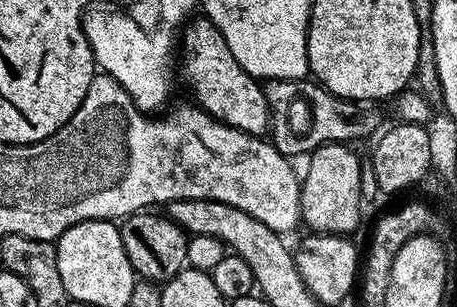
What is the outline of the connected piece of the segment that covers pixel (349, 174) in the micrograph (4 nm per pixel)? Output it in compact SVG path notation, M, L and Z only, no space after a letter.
M327 142L323 146L319 146L316 150L311 151L309 155L309 161L311 163L307 166L307 175L304 173L301 178L301 185L299 187L299 195L301 196L301 212L303 217L301 219L302 225L308 226L308 231L314 232L316 234L342 234L344 236L354 235L354 230L359 226L359 205L363 202L363 170L365 174L365 166L359 163L359 158L354 154L352 147L350 145L341 142Z

